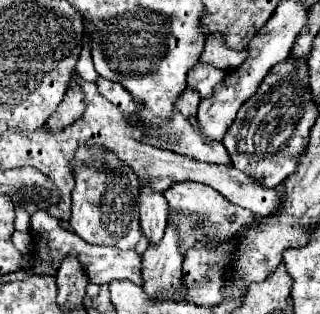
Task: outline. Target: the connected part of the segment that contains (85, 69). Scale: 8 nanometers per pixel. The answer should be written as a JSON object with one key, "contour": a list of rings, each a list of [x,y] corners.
{"contour":[[[84,40],[84,48],[82,48],[82,54],[78,58],[78,64],[76,64],[76,74],[88,82],[96,82],[98,80],[98,72],[94,70],[94,64],[92,64],[92,56],[90,56],[90,46],[88,46],[88,40]]]}

